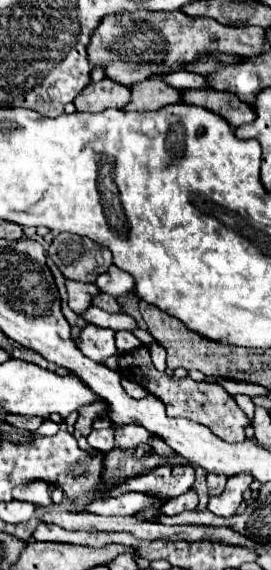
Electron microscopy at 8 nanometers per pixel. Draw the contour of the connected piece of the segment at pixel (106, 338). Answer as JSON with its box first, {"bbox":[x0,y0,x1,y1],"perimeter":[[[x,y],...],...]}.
{"bbox":[77,324,117,362],"perimeter":[[[89,324],[89,326],[83,328],[77,346],[91,360],[105,362],[109,356],[117,354],[115,330],[111,330],[111,328],[99,328],[95,324]]]}

